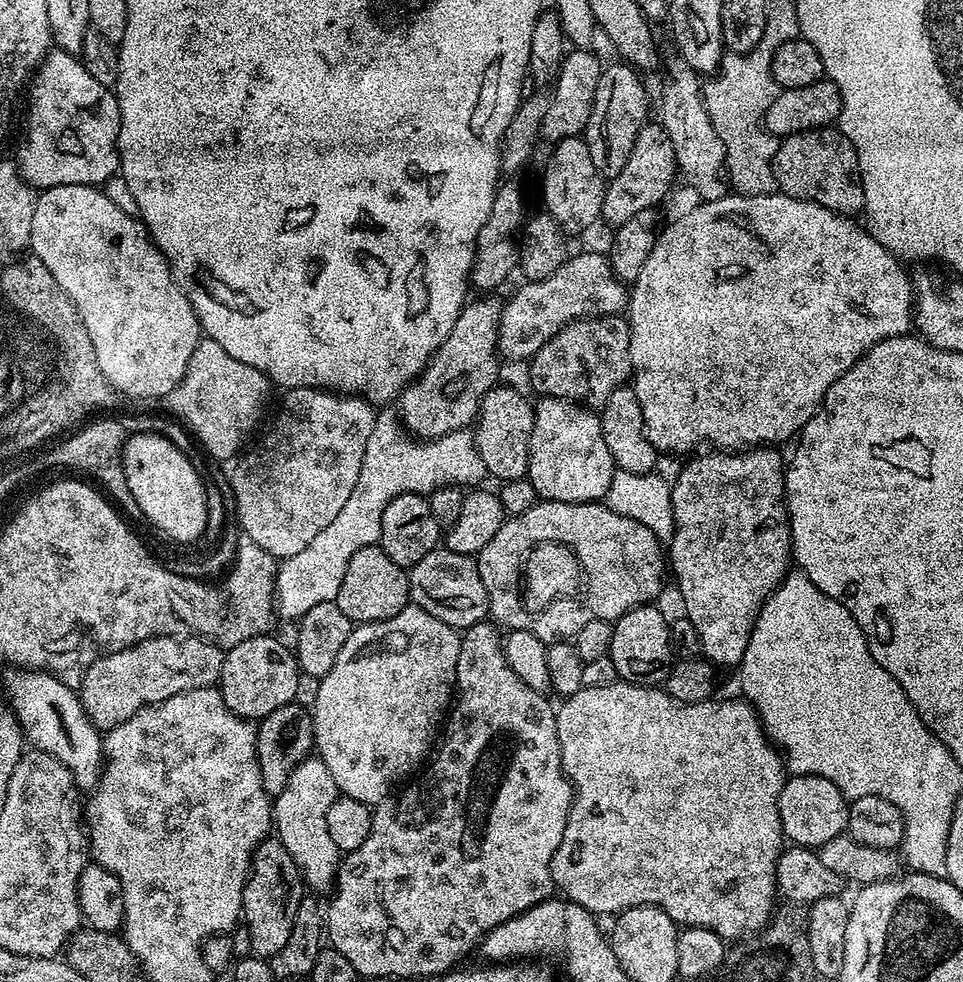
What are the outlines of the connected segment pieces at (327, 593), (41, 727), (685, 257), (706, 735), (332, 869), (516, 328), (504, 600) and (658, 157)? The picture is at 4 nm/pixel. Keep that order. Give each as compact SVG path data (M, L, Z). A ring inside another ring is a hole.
M384 410L376 417L374 430L370 432L370 442L366 442L366 458L362 458L362 470L358 470L358 486L354 486L354 494L350 494L346 506L338 513L338 518L326 526L298 554L287 557L279 565L276 573L276 607L279 615L284 616L291 622L299 621L301 616L306 614L318 602L330 602L336 599L338 590L342 586L342 578L346 578L346 566L350 566L350 560L354 554L358 554L363 548L371 548L379 545L380 531L382 530L382 512L398 494L410 494L419 492L431 494L437 488L445 486L465 486L472 484L479 476L485 475L482 466L482 458L476 449L476 437L471 431L461 430L452 432L448 436L440 436L436 440L419 440L413 438L402 427L395 411Z
M10 668L4 676L5 699L23 730L27 743L35 749L48 753L69 770L75 772L76 785L84 792L95 791L100 782L103 765L103 737L81 704L79 693L56 676L39 669Z
M727 194L716 201L703 201L697 203L697 208L689 210L685 216L680 216L668 229L661 231L656 238L656 244L650 251L650 256L646 260L642 272L638 274L635 283L631 285L630 295L628 298L628 306L626 309L626 319L628 321L628 329L630 330L630 358L632 359L632 375L631 383L636 390L636 397L642 406L642 418L644 419L644 431L648 433L648 440L655 446L657 453L677 452L678 455L687 457L689 454L699 453L704 449L723 450L725 452L742 452L759 448L761 446L781 446L788 439L799 437L800 430L806 426L806 422L810 422L810 418L824 403L824 396L830 390L830 386L838 378L842 378L842 374L846 370L850 370L850 366L858 363L862 357L870 351L875 344L882 342L886 338L894 338L895 336L906 336L913 331L914 328L914 284L904 273L905 265L901 263L892 253L887 252L875 238L868 232L867 227L860 228L855 223L855 219L840 216L836 212L831 212L828 208L818 206L809 200L799 200L793 196L785 196L783 194L771 194L764 196L744 196L739 194Z
M617 682L610 686L602 686L601 688L580 688L578 694L567 697L561 704L564 705L559 705L556 713L556 729L558 730L558 742L560 743L560 761L564 767L564 775L568 777L569 783L572 784L574 795L572 797L572 809L570 810L568 821L566 822L566 830L562 834L562 842L558 846L558 850L552 859L553 885L555 885L559 891L561 888L561 890L564 891L561 893L563 893L567 899L573 900L575 904L582 906L587 912L593 914L601 914L600 912L619 914L623 912L625 908L637 908L643 904L649 904L651 908L662 909L678 926L714 930L714 934L718 934L726 942L736 942L741 938L747 938L759 932L760 929L772 919L774 909L777 907L776 900L778 901L776 863L786 844L786 837L780 825L780 815L778 814L778 798L780 797L780 791L786 779L786 765L782 759L781 753L770 743L756 709L743 698L737 698L737 700L719 700L719 698L713 698L711 700L703 700L697 704L683 704L659 687L629 684L627 682Z
M313 754L298 766L294 766L286 782L286 790L274 797L272 806L275 835L282 842L282 846L290 850L290 858L294 858L305 885L316 894L331 893L336 883L336 874L340 871L342 854L338 846L334 846L330 830L326 830L326 814L337 795L334 774L326 770L326 762L319 755Z
M580 252L577 256L569 255L550 278L524 282L512 297L507 297L496 339L499 355L505 361L531 361L532 356L554 338L554 334L572 321L585 319L588 315L588 256Z
M540 500L526 510L525 513L509 515L504 524L486 542L486 546L478 553L477 568L481 572L482 583L486 586L486 594L489 596L488 610L491 619L497 625L508 630L530 630L534 638L538 638L544 645L553 643L554 638L575 638L578 630L586 626L586 622L595 620L617 621L631 608L647 605L664 588L664 572L666 576L666 552L660 549L661 537L652 533L642 522L634 522L634 518L626 518L614 510L610 510L607 503L593 502L591 504L575 504L574 502L554 502L553 500Z
M660 122L645 123L642 130L638 130L638 138L634 138L634 150L630 150L630 158L626 158L626 166L616 176L607 181L602 192L602 203L600 215L606 221L609 220L612 226L619 226L630 222L636 214L642 210L653 210L668 196L668 191L672 188L672 183L678 180L678 167L676 164L674 145L668 137L668 132Z

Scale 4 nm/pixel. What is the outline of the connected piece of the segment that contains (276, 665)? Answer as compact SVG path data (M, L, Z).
M275 635L255 636L246 638L246 642L238 642L238 646L227 649L224 652L224 661L222 662L222 674L220 675L219 689L226 706L234 710L242 719L249 722L259 722L264 720L274 710L282 706L293 703L297 699L296 691L300 688L302 673L300 664L296 660L296 653L291 647L288 648L280 640L275 640Z

